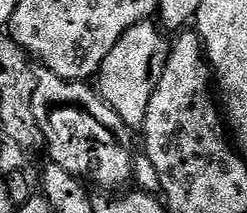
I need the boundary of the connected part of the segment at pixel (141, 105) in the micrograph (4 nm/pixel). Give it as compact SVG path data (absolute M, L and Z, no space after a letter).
M145 21L126 29L118 45L114 45L106 61L102 61L98 72L99 93L129 129L143 128L146 109L150 109L150 97L166 69L169 50L169 36L155 22Z

